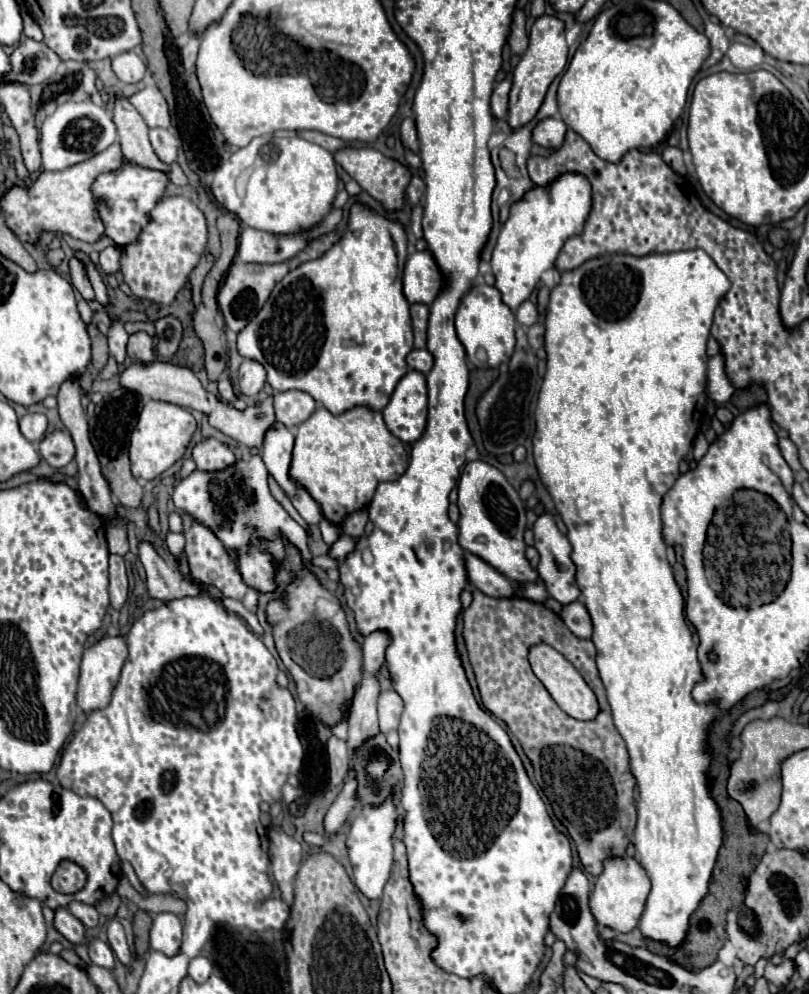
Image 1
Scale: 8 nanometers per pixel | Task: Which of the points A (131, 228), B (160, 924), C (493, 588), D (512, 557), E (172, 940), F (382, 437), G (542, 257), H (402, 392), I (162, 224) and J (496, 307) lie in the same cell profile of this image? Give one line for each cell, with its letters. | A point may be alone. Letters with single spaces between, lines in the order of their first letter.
A
B E
C
D
F
G
H
I
J

